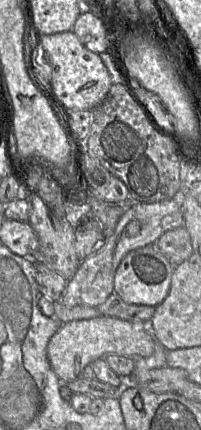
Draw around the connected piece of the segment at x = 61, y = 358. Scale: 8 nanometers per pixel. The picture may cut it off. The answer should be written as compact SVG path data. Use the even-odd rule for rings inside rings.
M100 315L91 319L72 320L61 324L47 345L50 366L64 384L82 375L82 370L98 358L108 354L124 355L131 358L146 358L152 355L158 345L154 336L143 322L130 322L115 317Z

